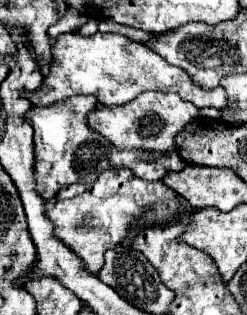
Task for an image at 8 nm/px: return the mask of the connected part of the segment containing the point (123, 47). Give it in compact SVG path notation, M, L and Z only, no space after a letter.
M65 33L53 45L53 65L37 93L25 93L33 105L53 105L73 95L95 95L101 105L125 105L143 91L177 91L185 101L193 101L199 109L215 107L225 109L225 89L203 89L197 85L187 71L173 67L145 43L131 41L125 35L95 33L83 37L79 33Z

